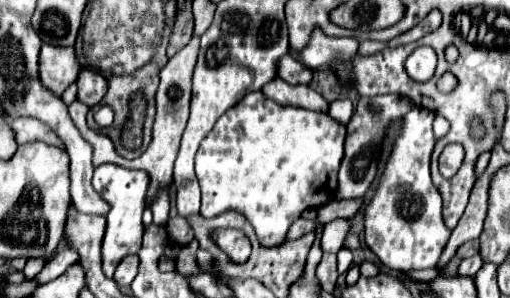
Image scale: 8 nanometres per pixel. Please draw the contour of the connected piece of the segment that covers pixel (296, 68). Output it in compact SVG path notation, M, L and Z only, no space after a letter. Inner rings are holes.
M283 55L277 61L277 77L289 85L309 85L311 69L303 65L295 55Z

